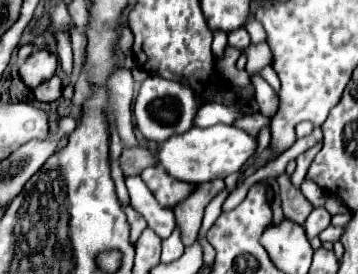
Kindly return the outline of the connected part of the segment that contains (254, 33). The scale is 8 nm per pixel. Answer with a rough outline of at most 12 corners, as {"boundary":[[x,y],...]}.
{"boundary":[[252,18],[244,28],[252,42],[264,42],[264,28]]}

